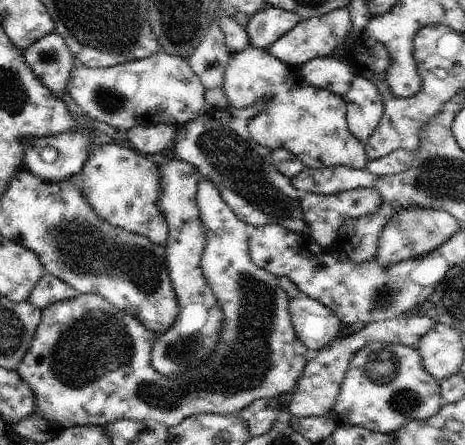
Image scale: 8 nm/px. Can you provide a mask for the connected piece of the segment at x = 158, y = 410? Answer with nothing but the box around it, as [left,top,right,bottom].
[17,177,308,429]

